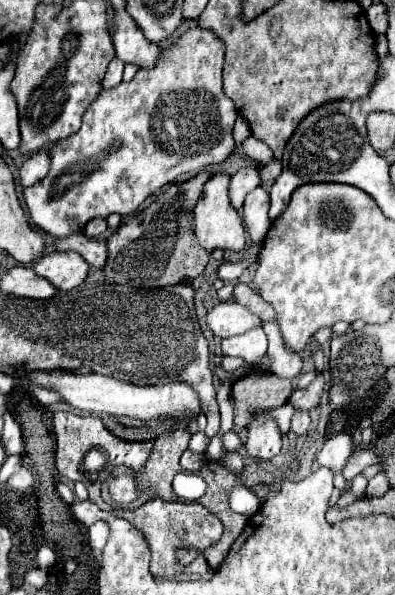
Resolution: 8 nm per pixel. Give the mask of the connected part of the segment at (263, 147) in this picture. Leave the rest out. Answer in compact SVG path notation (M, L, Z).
M253 136L245 138L245 140L241 142L241 148L243 148L243 152L245 152L249 158L253 158L253 160L259 162L259 164L267 164L269 160L273 160L273 152L267 148L267 144L263 144L261 140L257 140L257 138L253 138Z

